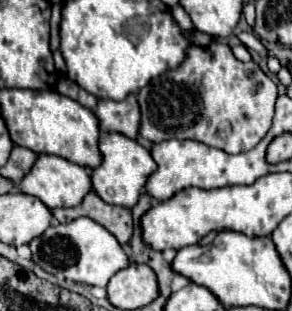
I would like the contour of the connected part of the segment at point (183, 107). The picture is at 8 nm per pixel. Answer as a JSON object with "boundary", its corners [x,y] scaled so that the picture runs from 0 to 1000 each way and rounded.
{"boundary":[[[726,135],[705,154],[658,148],[610,219],[527,251],[473,296],[486,354],[479,437],[521,463],[603,444],[678,450],[781,495],[842,489],[925,418],[945,309],[945,270],[884,206],[808,193],[781,141]]]}

